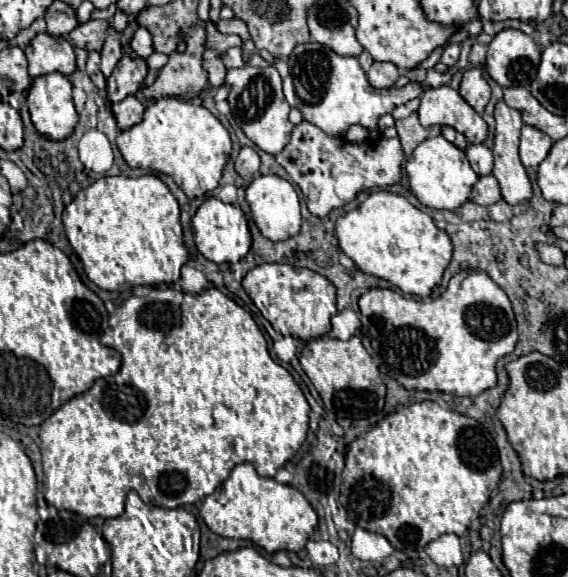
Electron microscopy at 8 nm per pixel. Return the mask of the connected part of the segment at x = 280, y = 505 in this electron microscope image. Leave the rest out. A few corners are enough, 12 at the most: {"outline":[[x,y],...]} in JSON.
{"outline":[[238,464],[204,498],[214,534],[300,552],[318,514],[300,490]]}

